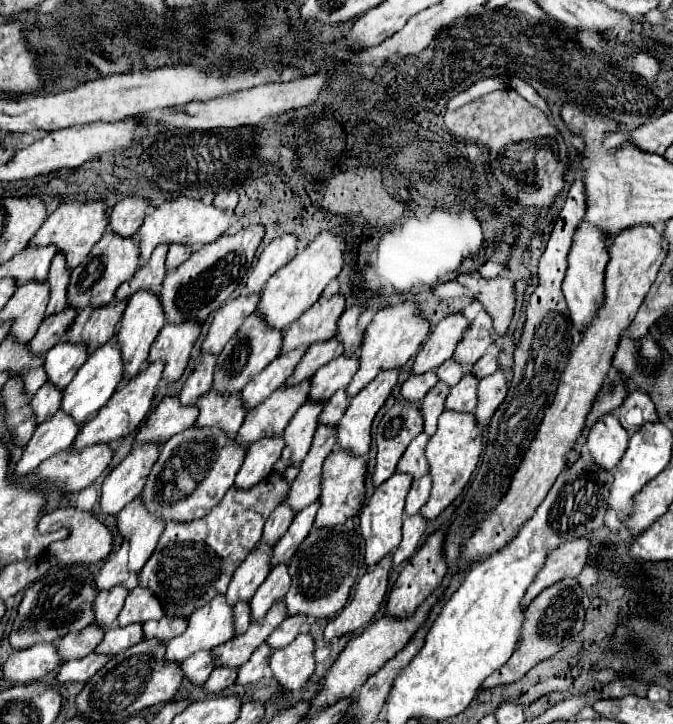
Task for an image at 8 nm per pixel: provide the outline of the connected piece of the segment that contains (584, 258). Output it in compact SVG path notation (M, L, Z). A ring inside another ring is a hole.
M581 221L575 229L573 243L567 255L567 275L563 279L563 295L569 305L571 321L573 325L583 331L585 323L595 317L595 311L603 303L603 279L605 279L605 267L609 263L609 239L603 231L599 231L595 225Z

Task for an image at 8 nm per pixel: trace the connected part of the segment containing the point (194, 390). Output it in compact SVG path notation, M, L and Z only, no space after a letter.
M211 353L201 355L197 367L187 377L187 381L183 385L183 391L179 393L181 403L195 403L197 397L201 397L203 393L207 393L211 389L213 373L215 373L215 363L217 363L215 355L211 355Z

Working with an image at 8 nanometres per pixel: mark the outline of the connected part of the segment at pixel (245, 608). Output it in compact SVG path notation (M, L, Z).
M239 603L233 607L233 611L235 611L235 633L243 633L243 629L247 629L251 623L249 603Z

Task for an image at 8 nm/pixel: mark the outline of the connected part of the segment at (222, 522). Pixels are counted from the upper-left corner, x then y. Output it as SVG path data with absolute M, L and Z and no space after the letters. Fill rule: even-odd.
M273 471L251 489L231 487L221 503L203 519L189 523L169 521L157 549L139 573L139 585L149 587L159 597L167 615L189 617L215 595L227 591L235 569L261 539L269 513L287 497L287 493L289 483L285 479L281 481L281 475Z

